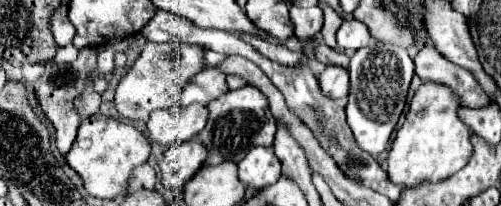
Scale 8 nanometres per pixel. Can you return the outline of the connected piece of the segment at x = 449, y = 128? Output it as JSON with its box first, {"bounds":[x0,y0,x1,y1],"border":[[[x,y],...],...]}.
{"bounds":[386,82,472,188],"border":[[[424,82],[416,90],[406,120],[388,152],[386,172],[390,182],[402,188],[416,188],[424,182],[436,184],[466,166],[472,154],[470,128],[460,122],[458,106],[458,98],[454,98],[448,88],[434,86],[434,82]]]}

